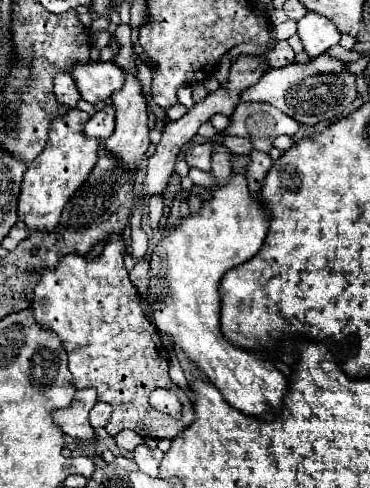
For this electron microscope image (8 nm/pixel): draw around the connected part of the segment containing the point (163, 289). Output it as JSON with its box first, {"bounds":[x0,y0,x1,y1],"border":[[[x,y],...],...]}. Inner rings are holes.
{"bounds":[146,154,288,420],"border":[[[232,154],[234,174],[224,184],[214,184],[210,172],[190,170],[188,176],[192,184],[210,190],[210,198],[202,202],[198,212],[188,214],[176,226],[164,226],[162,240],[150,252],[146,296],[156,328],[174,338],[188,362],[202,370],[206,380],[220,390],[224,400],[252,418],[262,420],[266,416],[266,420],[270,420],[270,412],[282,410],[288,378],[264,356],[226,342],[220,332],[220,280],[230,268],[250,260],[260,250],[270,222],[270,214],[260,196],[254,196],[248,190],[248,164],[248,156]]]}

